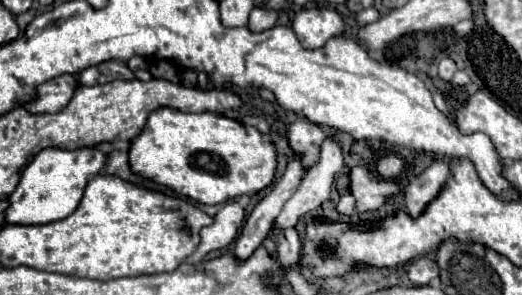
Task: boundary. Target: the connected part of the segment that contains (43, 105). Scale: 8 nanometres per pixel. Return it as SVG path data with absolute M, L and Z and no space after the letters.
M59 75L37 87L37 97L23 107L31 113L57 113L73 97L79 81L75 75Z

